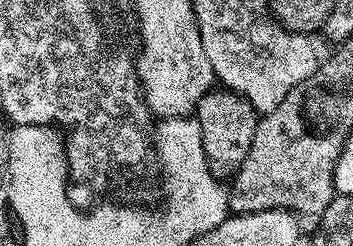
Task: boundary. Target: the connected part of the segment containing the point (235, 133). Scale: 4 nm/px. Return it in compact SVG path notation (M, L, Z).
M213 88L206 96L202 96L194 111L194 117L200 125L202 148L206 152L212 175L217 180L231 179L242 160L246 160L246 152L250 152L250 140L254 140L258 121L255 108L244 99L243 94L236 94L227 88Z

